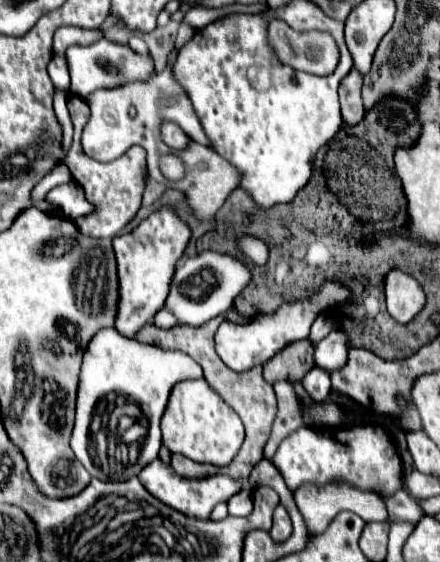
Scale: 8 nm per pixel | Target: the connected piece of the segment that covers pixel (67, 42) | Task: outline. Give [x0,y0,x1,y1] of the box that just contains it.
[53,27,101,55]

